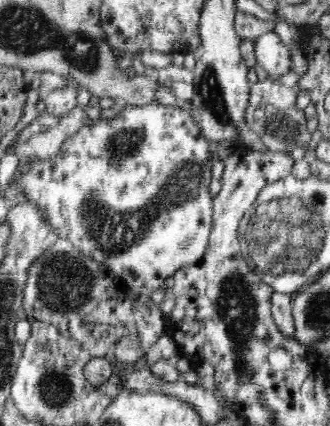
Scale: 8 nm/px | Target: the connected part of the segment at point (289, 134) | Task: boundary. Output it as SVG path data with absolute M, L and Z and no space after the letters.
M262 76L255 84L250 84L244 123L249 130L253 130L268 150L275 152L293 152L301 144L308 144L311 133L307 127L304 110L297 108L297 94L292 88L285 87L269 76Z

